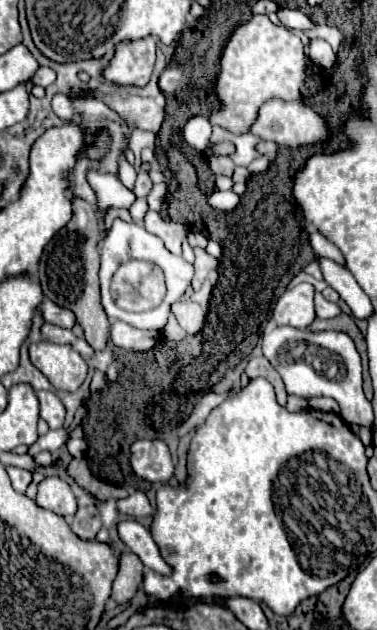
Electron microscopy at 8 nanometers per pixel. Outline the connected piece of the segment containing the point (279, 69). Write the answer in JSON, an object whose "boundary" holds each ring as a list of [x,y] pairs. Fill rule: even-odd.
{"boundary":[[[252,16],[248,22],[240,24],[234,34],[230,36],[228,44],[222,50],[222,60],[220,60],[220,74],[216,76],[216,96],[220,100],[218,112],[210,114],[210,124],[218,124],[232,134],[244,134],[250,132],[252,124],[256,122],[258,110],[266,100],[272,98],[282,98],[282,100],[300,100],[300,88],[304,84],[304,46],[300,38],[284,28],[276,26],[270,22],[268,16]]]}

